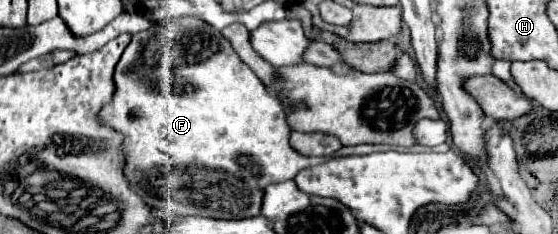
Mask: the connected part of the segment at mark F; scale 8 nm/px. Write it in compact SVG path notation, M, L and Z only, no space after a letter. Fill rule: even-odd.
M181 17L175 23L167 21L167 37L165 23L155 23L143 33L133 33L123 59L117 63L115 85L115 97L103 107L101 119L127 135L125 175L141 199L153 209L153 199L159 197L179 217L257 217L267 185L289 181L303 167L323 163L319 157L303 157L289 145L291 127L287 125L283 103L241 61L229 39L197 17ZM195 167L207 169L211 179L197 179L197 171L191 171Z

